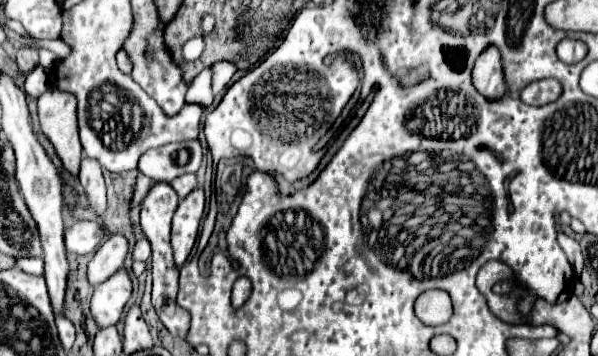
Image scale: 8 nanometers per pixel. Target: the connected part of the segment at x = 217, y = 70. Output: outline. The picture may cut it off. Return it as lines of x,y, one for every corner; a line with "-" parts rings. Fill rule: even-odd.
223,61
223,63
215,63
213,67
211,67
211,73
213,73
213,95
217,95
219,91
223,91
225,87
227,87
227,83
231,81
231,77
233,77
233,73
235,73
237,69
229,63
229,61

